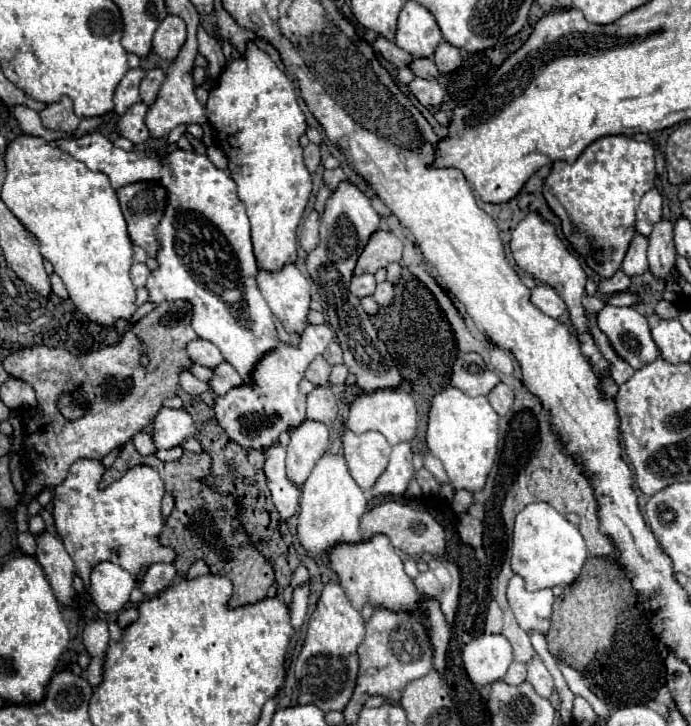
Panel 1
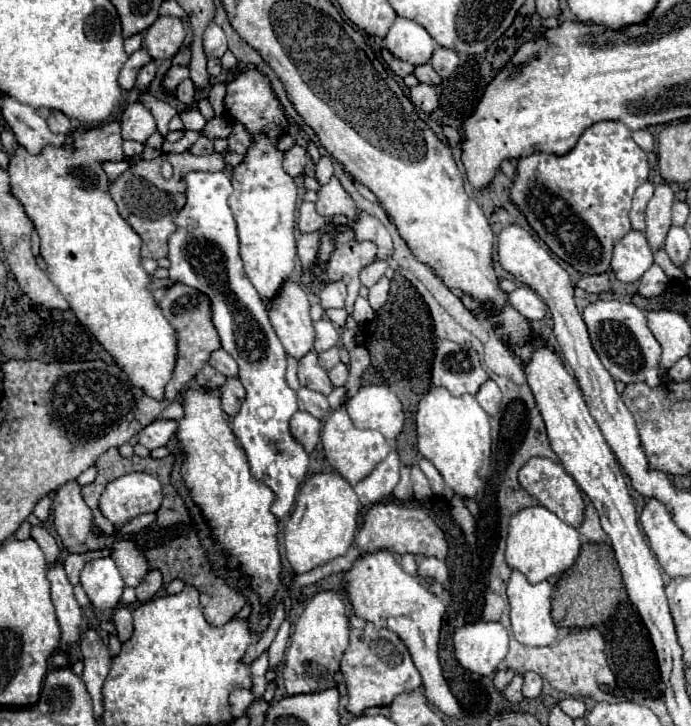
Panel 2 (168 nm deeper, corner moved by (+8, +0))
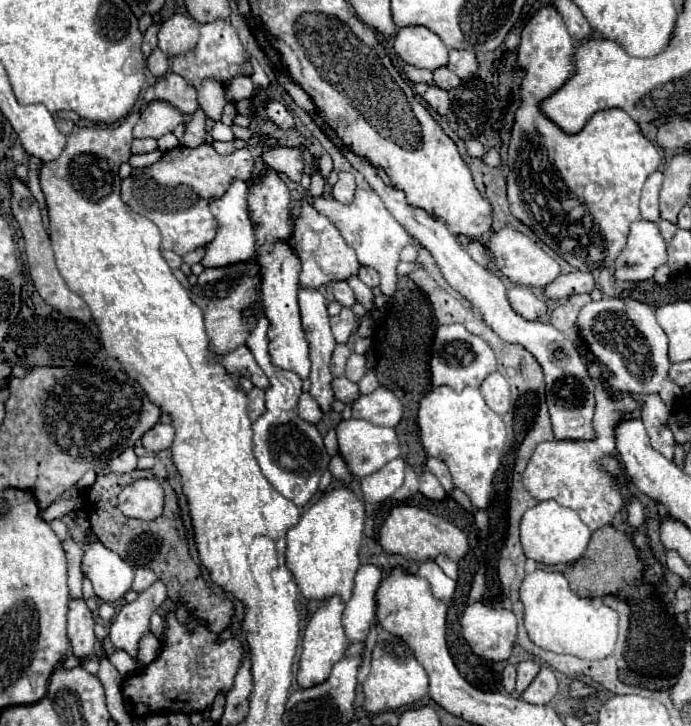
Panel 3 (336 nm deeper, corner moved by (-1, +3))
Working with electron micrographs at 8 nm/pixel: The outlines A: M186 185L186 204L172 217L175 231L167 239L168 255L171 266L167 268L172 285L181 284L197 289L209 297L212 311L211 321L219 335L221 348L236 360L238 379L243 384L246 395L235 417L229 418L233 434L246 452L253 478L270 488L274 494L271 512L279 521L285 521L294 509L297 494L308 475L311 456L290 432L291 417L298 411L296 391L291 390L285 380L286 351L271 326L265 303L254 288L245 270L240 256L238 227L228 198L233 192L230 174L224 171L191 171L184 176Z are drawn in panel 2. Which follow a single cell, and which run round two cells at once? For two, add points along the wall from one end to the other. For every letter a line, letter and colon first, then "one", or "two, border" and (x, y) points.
A: one

